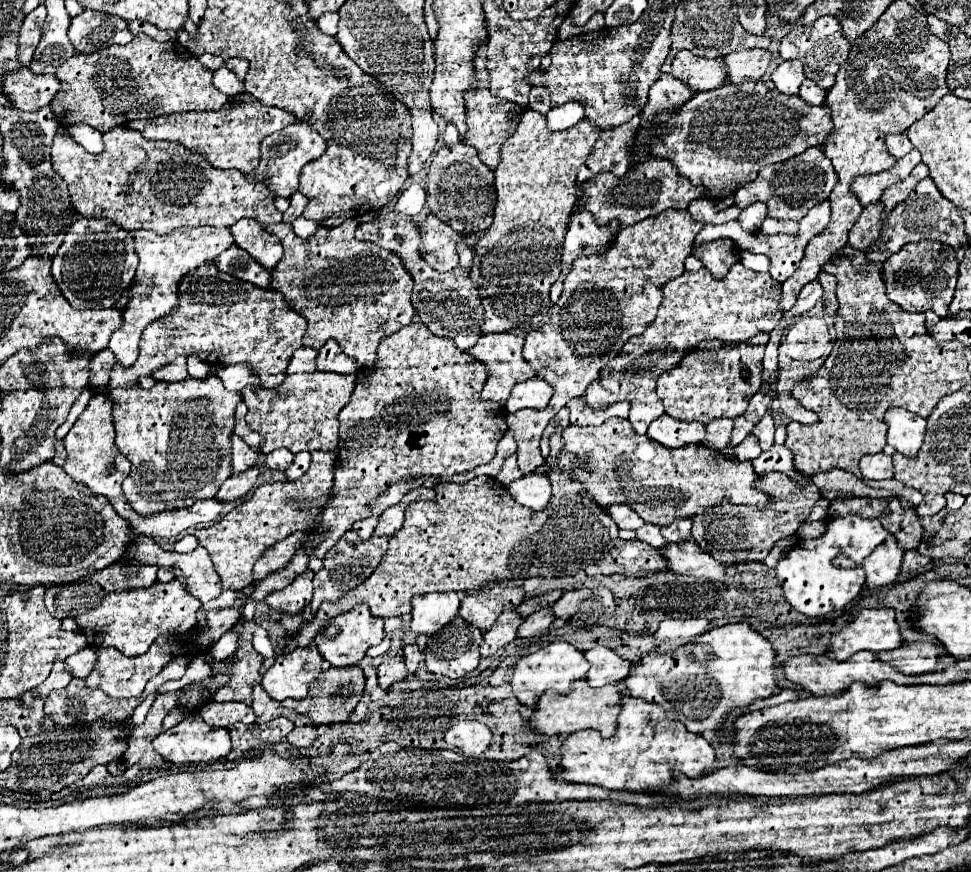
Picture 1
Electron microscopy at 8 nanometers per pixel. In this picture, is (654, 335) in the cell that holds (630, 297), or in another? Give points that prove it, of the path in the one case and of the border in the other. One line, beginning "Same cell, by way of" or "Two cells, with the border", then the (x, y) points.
Two cells, with the border (619, 354), (628, 342), (628, 339), (644, 333), (648, 325), (656, 319), (658, 307), (660, 307), (660, 303), (664, 300), (662, 287), (668, 282)

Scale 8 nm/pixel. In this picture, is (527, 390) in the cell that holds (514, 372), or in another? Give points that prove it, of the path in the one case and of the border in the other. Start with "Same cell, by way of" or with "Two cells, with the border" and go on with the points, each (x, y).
Two cells, with the border (505, 404), (510, 398), (512, 389), (518, 383), (536, 376)

